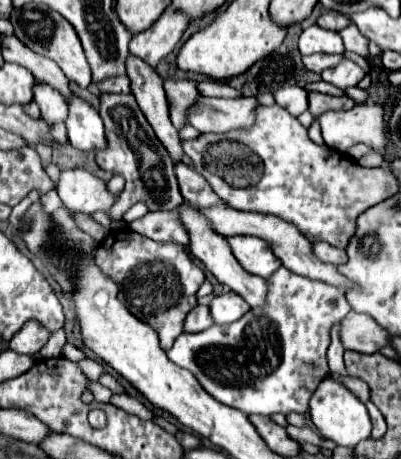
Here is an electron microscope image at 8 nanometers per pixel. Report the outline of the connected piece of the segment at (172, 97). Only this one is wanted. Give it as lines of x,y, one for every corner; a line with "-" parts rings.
163,80
163,88
167,92
167,102
169,102
169,114
171,122
179,130
185,124
185,112
191,104
195,104
199,92
197,84
193,80

